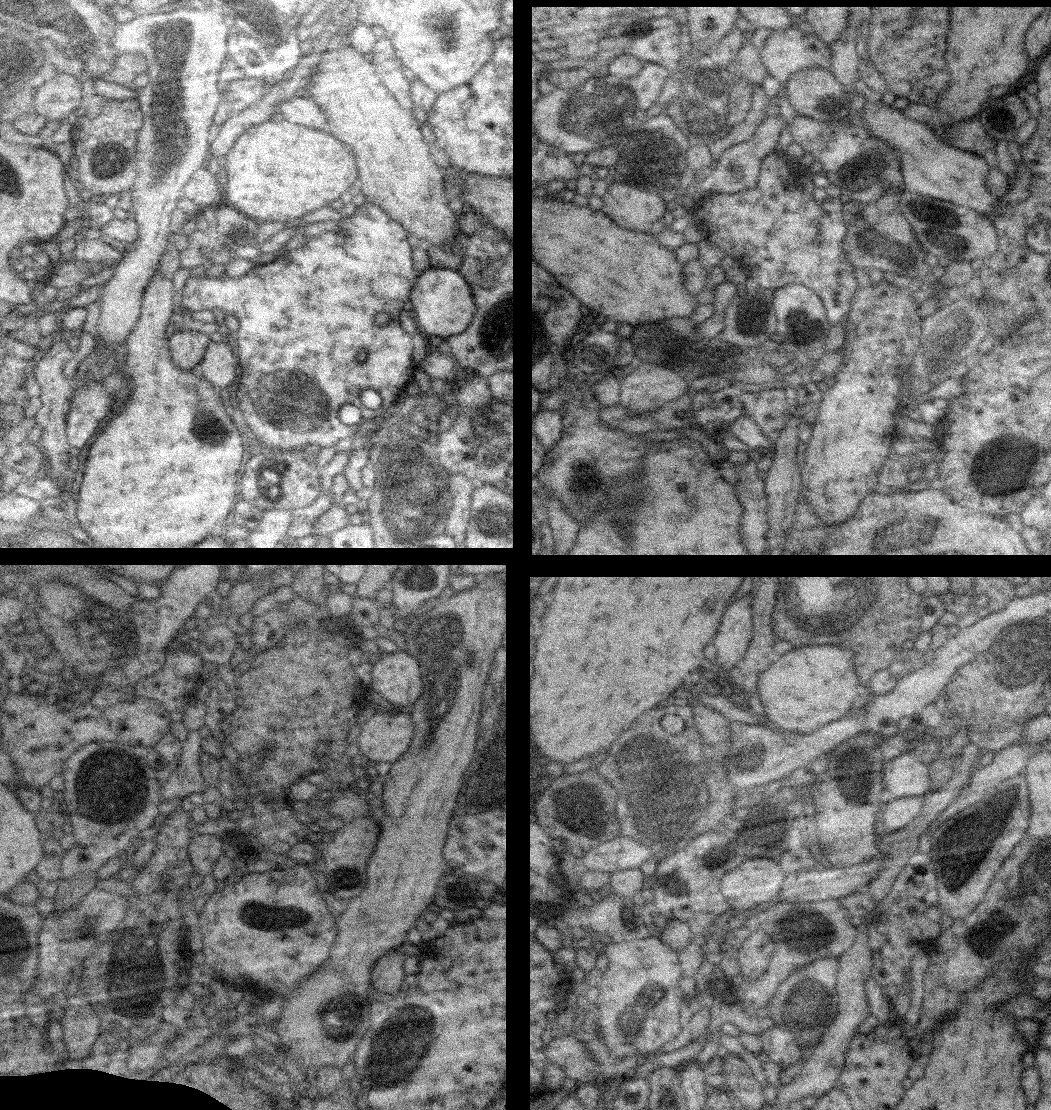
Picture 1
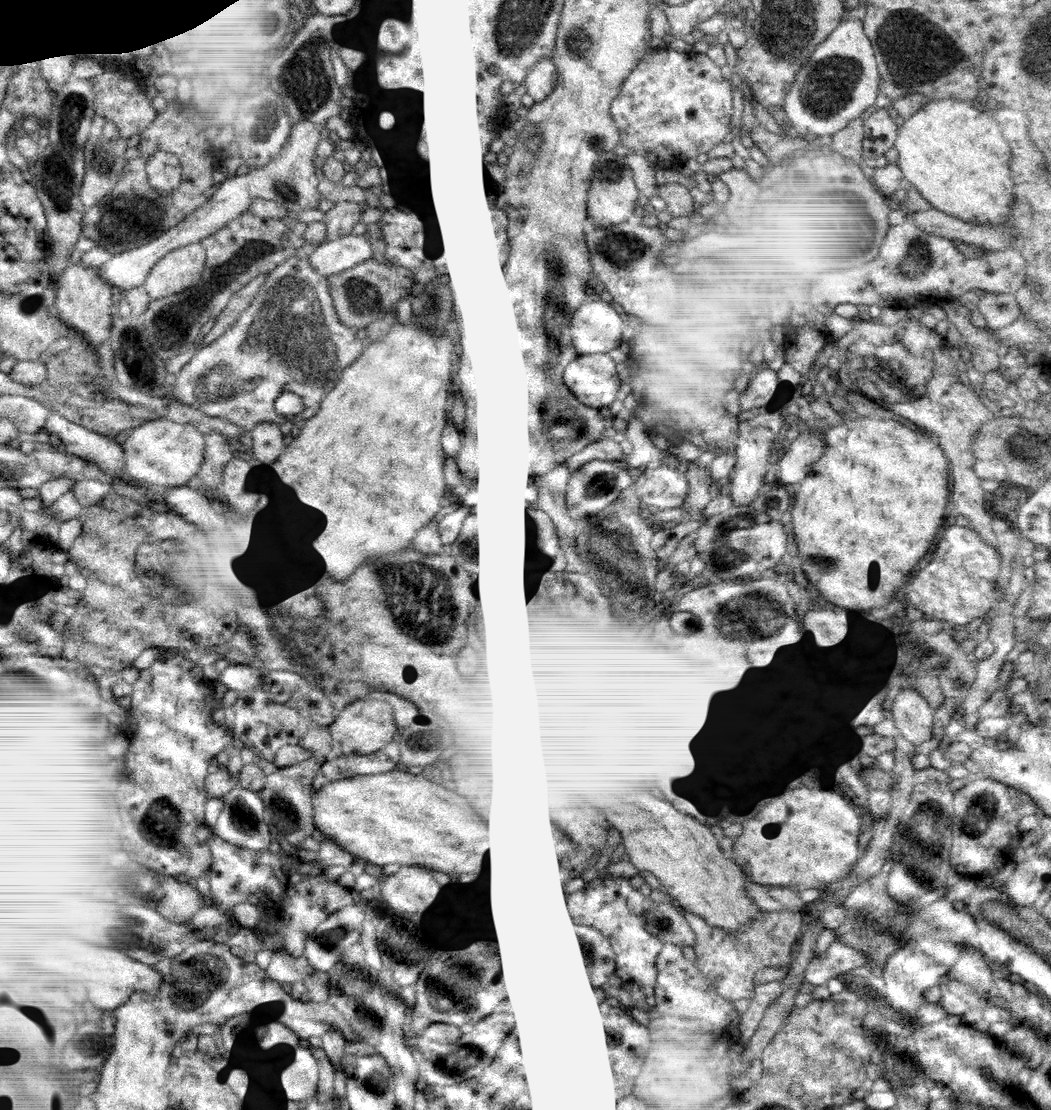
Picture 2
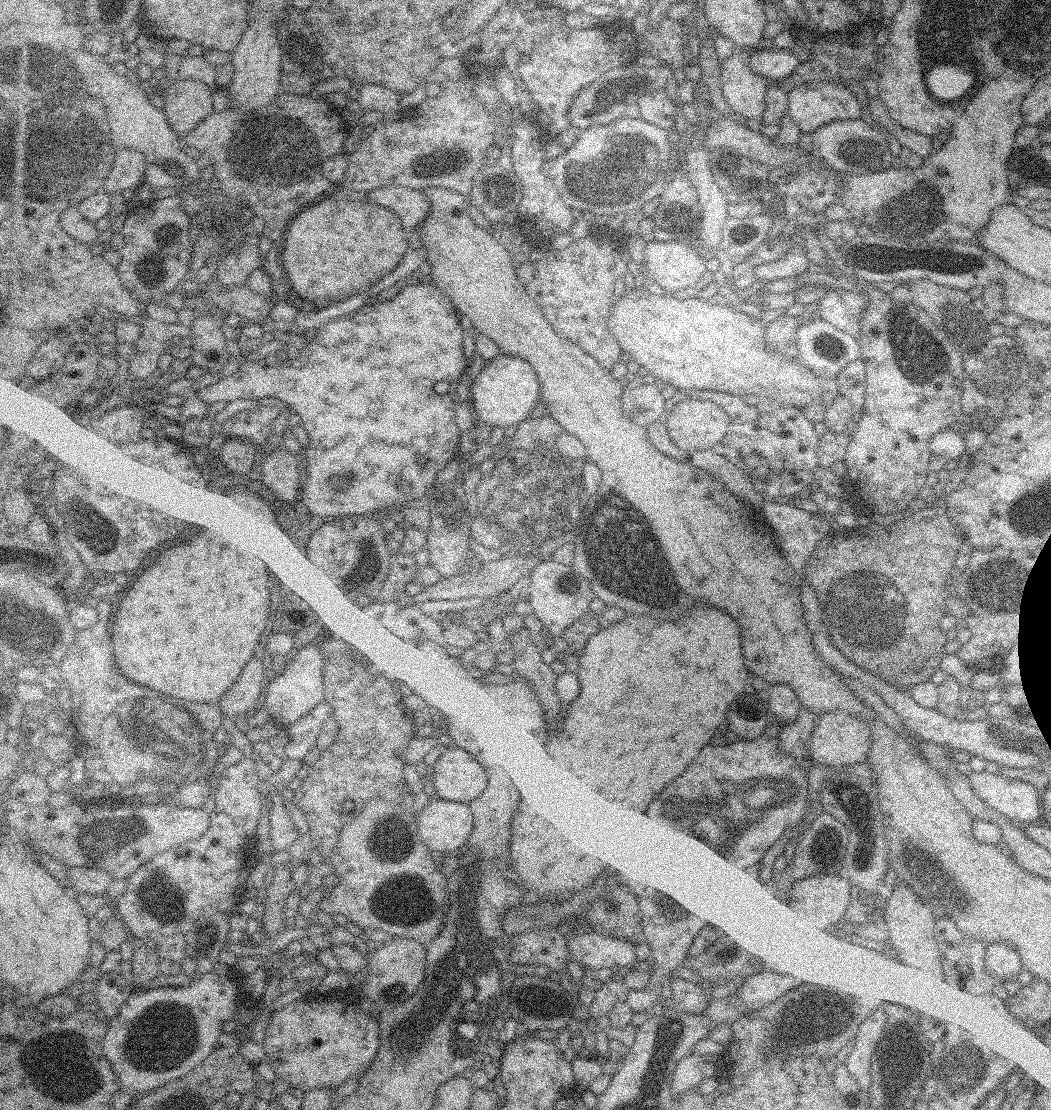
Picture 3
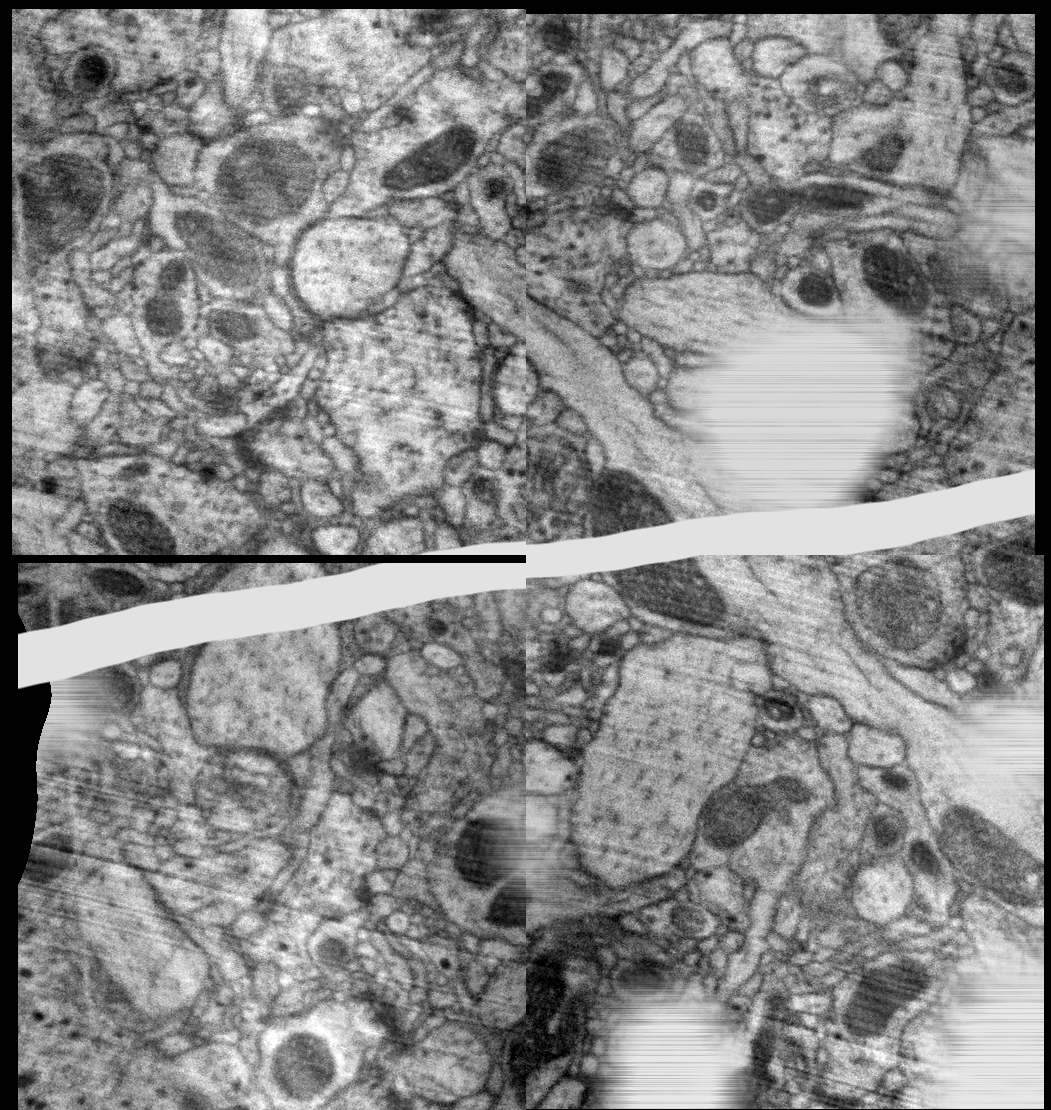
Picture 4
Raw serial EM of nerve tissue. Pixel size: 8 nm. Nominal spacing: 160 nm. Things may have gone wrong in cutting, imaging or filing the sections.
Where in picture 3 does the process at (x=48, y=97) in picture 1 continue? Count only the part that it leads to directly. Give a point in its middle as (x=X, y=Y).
(x=130, y=166)

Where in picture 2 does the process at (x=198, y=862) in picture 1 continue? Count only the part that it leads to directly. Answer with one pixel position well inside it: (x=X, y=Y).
(x=742, y=194)

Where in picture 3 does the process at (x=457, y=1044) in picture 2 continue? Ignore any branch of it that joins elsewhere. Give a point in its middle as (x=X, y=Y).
(x=604, y=103)

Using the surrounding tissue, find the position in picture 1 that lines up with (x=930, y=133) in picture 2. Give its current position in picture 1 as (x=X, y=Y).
(x=2, y=857)

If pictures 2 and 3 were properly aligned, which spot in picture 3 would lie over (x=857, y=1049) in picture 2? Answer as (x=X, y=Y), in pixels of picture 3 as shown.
(x=318, y=31)

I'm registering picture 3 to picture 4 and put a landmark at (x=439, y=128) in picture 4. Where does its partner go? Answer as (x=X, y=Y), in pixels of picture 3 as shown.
(x=453, y=127)

